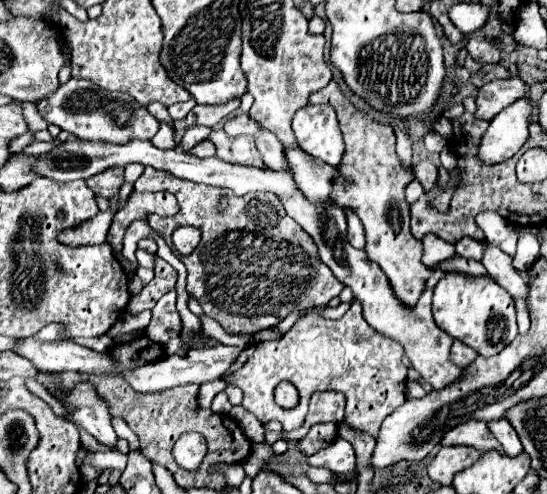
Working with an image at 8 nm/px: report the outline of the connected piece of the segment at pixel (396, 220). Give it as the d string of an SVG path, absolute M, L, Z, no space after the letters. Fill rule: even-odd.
M336 81L310 95L310 103L328 103L336 109L340 129L344 135L346 153L338 165L344 181L336 185L336 201L352 205L366 231L366 253L376 261L386 277L392 281L394 293L414 305L424 291L426 279L432 271L422 263L422 243L410 233L410 205L404 199L404 187L414 179L410 169L404 169L396 155L396 135L390 125L374 121L370 115L356 111L356 107L342 95ZM352 181L352 185L348 185Z

